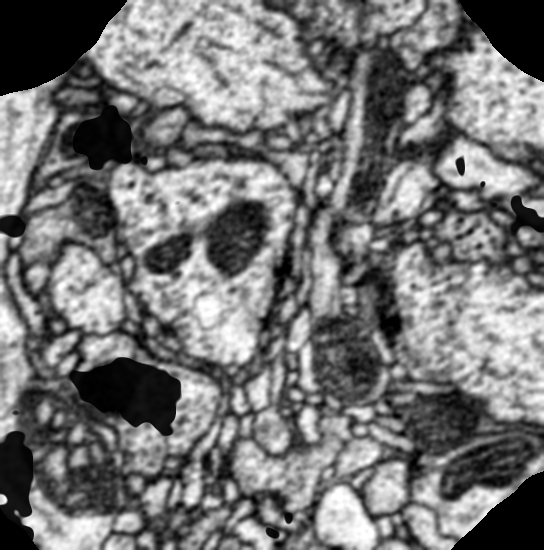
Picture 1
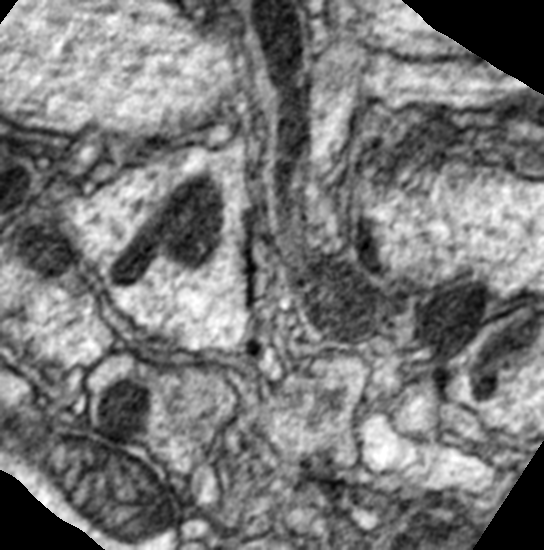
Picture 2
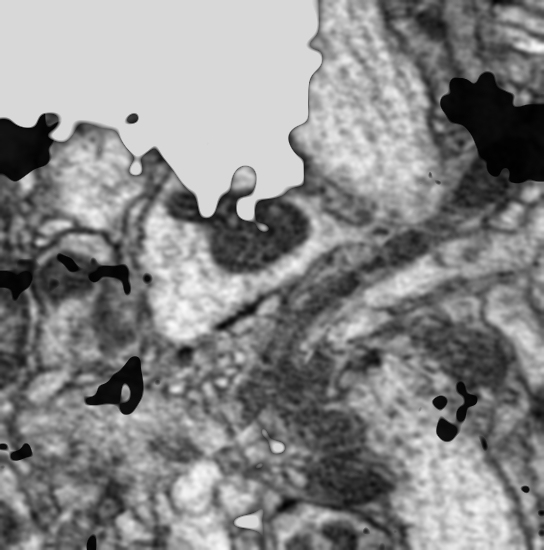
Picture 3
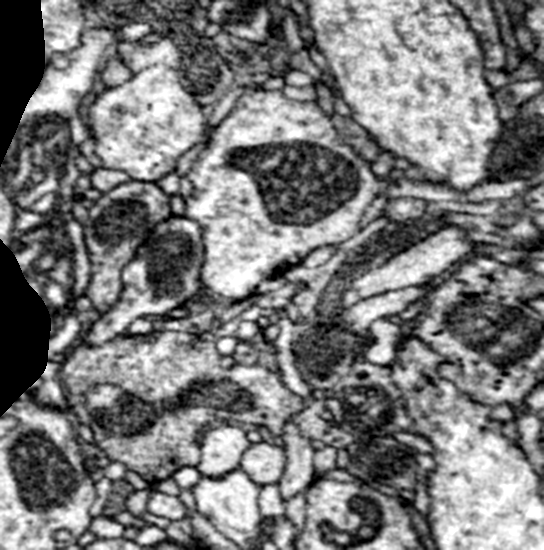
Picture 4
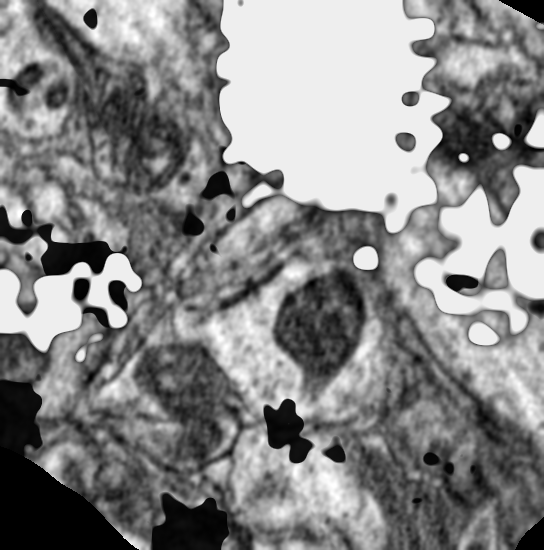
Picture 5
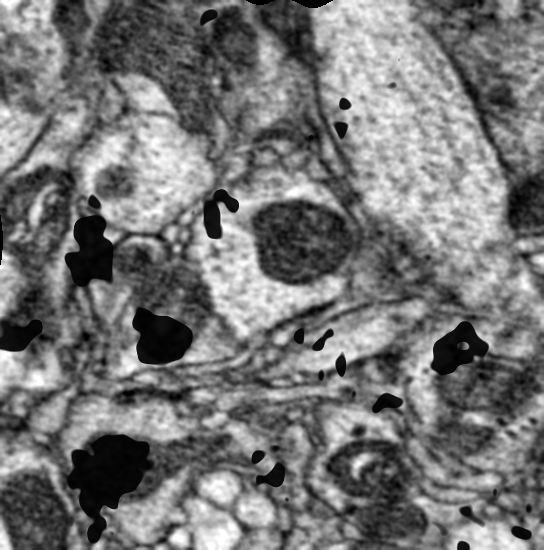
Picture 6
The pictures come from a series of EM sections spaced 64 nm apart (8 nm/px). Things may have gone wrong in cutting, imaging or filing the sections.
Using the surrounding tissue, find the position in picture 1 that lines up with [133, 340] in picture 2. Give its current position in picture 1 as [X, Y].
[141, 324]

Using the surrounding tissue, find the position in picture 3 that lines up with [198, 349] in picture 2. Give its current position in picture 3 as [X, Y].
[154, 309]

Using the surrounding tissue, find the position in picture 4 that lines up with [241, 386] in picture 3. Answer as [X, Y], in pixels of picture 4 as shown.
[292, 338]

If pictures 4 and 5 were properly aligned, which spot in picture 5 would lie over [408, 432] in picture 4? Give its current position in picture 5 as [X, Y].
[155, 108]

